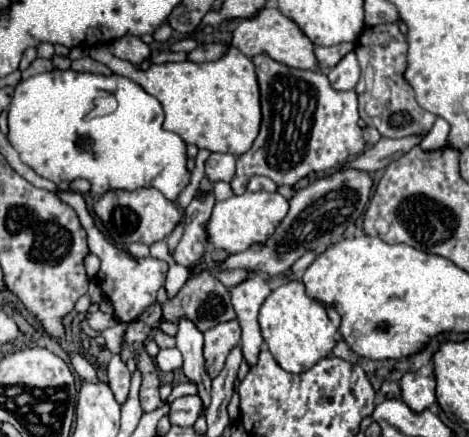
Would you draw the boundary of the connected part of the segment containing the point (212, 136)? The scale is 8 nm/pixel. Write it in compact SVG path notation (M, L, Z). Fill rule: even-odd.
M105 46L91 48L89 56L109 66L111 72L135 80L145 88L145 92L155 96L165 110L163 128L179 134L187 144L195 144L197 148L205 148L209 152L229 152L239 156L247 152L257 138L261 106L255 66L251 58L243 56L233 46L217 62L167 62L151 64L147 70L115 58Z

